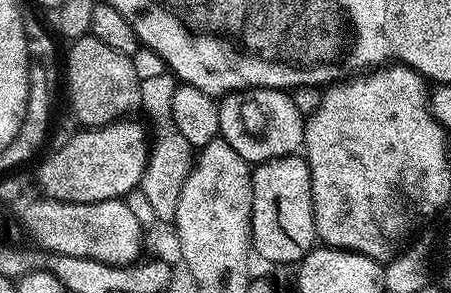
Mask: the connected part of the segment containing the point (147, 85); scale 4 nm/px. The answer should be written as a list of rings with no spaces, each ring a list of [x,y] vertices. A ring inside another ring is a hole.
[[[161,71],[141,78],[141,110],[148,115],[155,131],[147,154],[147,163],[142,173],[139,185],[160,223],[170,223],[174,220],[176,204],[179,203],[180,191],[186,182],[190,168],[193,165],[194,148],[176,130],[171,119],[171,99],[178,84],[177,78],[168,71]]]

